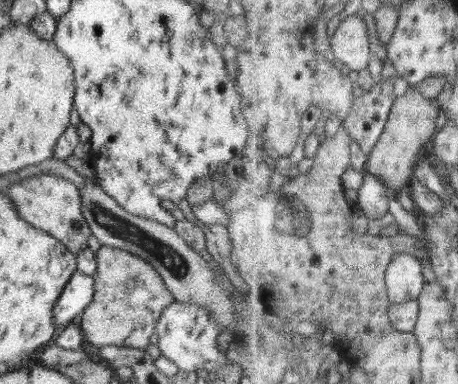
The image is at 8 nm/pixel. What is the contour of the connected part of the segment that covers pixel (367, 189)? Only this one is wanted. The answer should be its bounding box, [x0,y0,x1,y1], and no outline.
[359,172,397,219]

